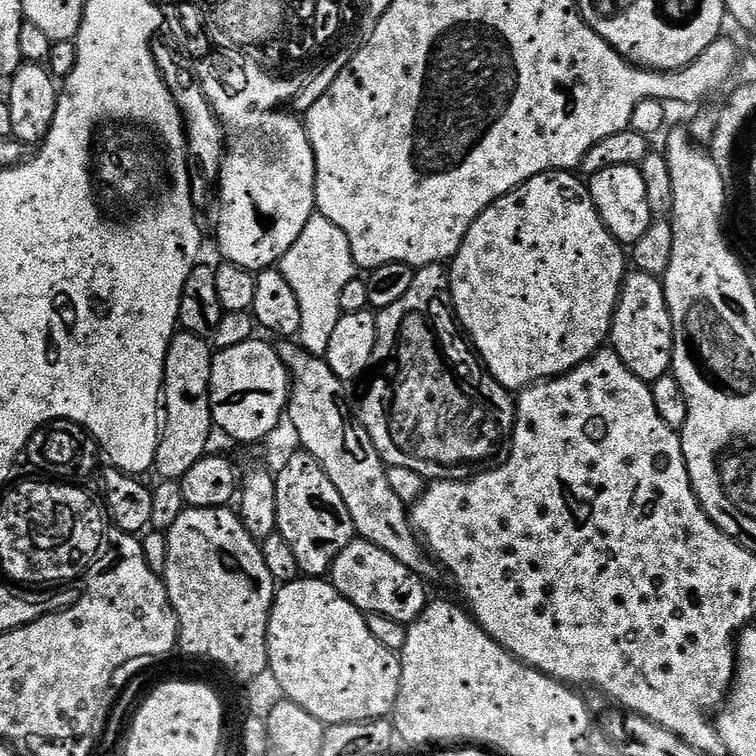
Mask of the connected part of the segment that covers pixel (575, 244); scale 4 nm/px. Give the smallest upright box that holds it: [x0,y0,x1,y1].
[448,171,626,390]

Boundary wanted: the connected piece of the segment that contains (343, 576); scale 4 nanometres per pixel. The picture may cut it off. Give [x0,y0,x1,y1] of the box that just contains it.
[330,539,430,625]

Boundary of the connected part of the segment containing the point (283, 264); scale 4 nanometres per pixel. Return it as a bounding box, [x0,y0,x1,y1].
[278,212,360,357]

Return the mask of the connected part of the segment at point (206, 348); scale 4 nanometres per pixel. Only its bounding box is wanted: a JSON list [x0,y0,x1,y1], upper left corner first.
[154,330,214,480]

